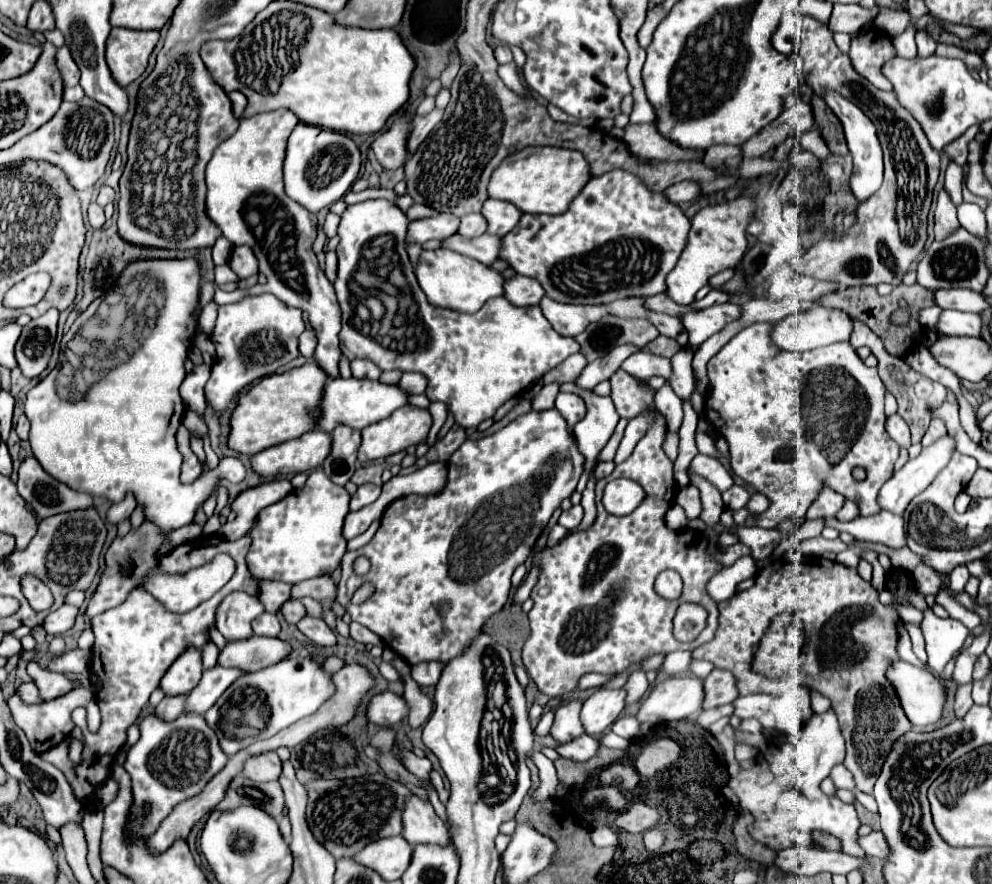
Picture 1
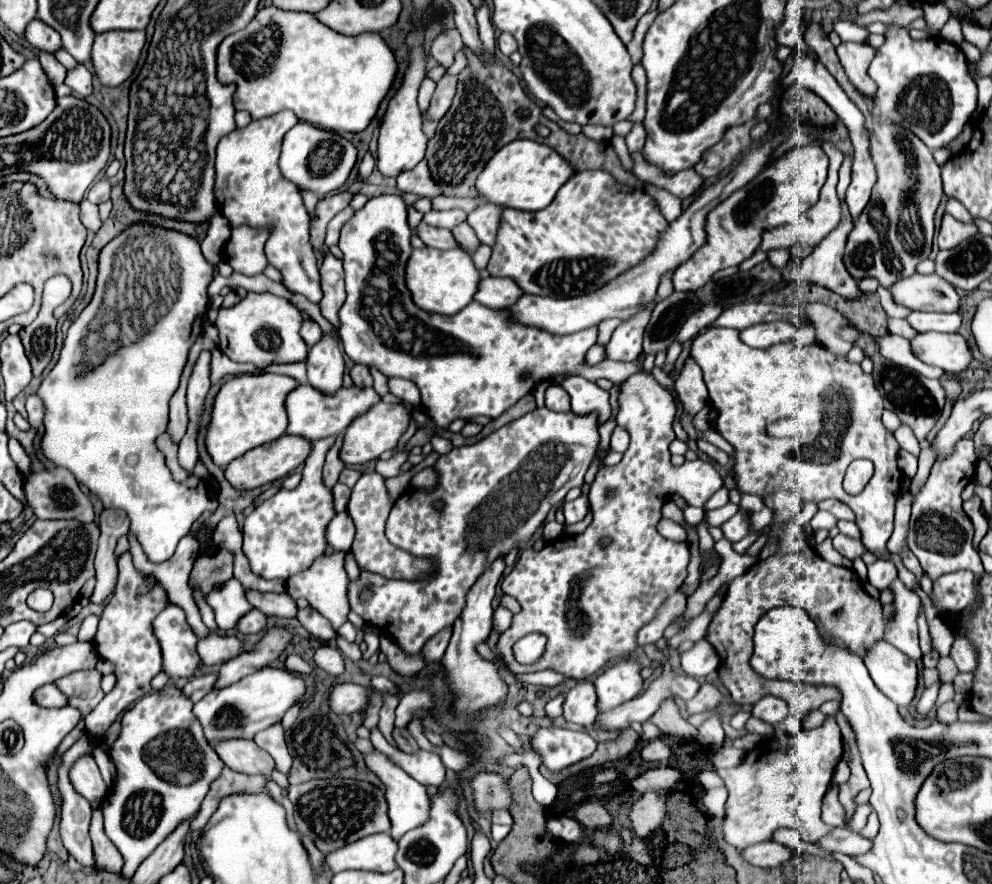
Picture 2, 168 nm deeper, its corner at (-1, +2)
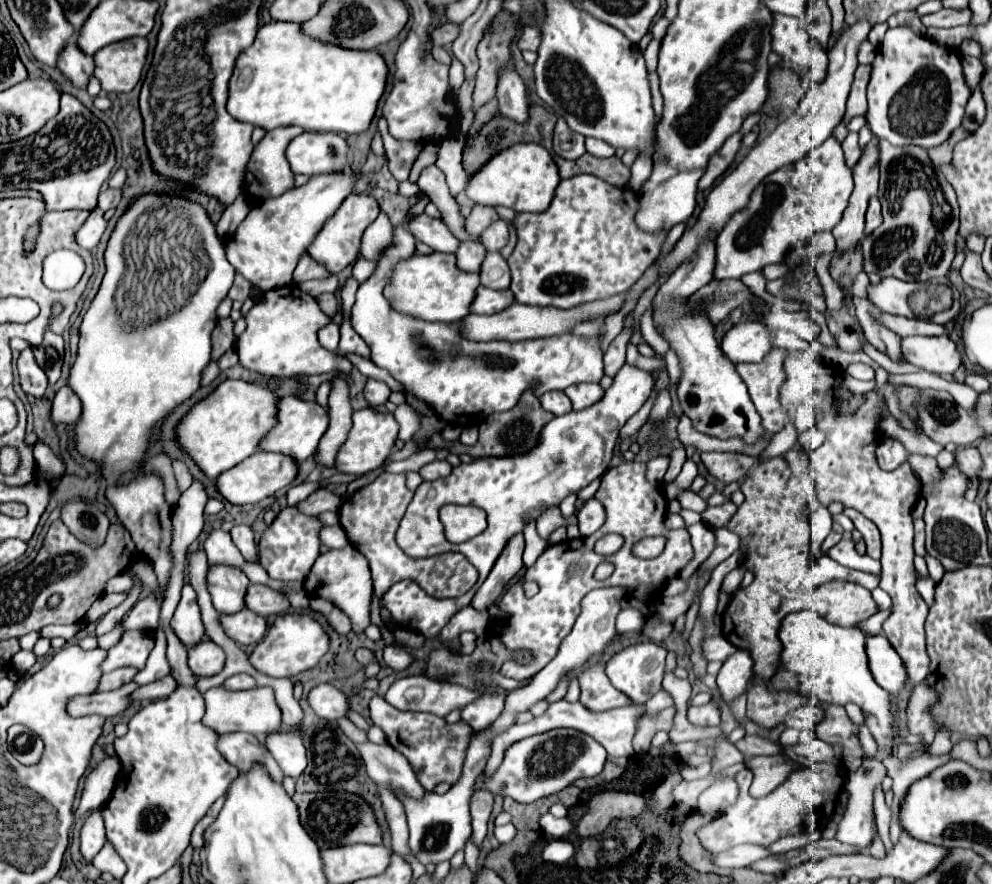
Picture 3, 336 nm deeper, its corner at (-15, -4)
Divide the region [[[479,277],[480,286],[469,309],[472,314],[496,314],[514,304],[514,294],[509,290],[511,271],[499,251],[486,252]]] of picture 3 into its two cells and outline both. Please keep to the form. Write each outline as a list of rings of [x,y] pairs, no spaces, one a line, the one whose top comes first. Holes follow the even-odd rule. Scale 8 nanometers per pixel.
[[[499,251],[486,252],[479,277],[480,285],[492,290],[506,291],[511,285],[511,271]]]
[[[480,285],[472,299],[469,311],[472,314],[491,315],[505,310],[514,302],[514,294],[511,290],[497,291]]]

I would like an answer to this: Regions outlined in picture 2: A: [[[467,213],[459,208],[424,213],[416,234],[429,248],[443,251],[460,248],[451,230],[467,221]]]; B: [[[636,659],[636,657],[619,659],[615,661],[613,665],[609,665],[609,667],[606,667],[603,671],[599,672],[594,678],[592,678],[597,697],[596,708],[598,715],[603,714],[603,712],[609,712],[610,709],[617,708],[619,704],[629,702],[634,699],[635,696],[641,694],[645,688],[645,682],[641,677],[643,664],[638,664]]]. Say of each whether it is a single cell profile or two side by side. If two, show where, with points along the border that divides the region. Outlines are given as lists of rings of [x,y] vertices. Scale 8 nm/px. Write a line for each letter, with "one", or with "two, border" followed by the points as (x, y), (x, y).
A: two, border (423, 220), (428, 225), (446, 227), (450, 231)
B: one

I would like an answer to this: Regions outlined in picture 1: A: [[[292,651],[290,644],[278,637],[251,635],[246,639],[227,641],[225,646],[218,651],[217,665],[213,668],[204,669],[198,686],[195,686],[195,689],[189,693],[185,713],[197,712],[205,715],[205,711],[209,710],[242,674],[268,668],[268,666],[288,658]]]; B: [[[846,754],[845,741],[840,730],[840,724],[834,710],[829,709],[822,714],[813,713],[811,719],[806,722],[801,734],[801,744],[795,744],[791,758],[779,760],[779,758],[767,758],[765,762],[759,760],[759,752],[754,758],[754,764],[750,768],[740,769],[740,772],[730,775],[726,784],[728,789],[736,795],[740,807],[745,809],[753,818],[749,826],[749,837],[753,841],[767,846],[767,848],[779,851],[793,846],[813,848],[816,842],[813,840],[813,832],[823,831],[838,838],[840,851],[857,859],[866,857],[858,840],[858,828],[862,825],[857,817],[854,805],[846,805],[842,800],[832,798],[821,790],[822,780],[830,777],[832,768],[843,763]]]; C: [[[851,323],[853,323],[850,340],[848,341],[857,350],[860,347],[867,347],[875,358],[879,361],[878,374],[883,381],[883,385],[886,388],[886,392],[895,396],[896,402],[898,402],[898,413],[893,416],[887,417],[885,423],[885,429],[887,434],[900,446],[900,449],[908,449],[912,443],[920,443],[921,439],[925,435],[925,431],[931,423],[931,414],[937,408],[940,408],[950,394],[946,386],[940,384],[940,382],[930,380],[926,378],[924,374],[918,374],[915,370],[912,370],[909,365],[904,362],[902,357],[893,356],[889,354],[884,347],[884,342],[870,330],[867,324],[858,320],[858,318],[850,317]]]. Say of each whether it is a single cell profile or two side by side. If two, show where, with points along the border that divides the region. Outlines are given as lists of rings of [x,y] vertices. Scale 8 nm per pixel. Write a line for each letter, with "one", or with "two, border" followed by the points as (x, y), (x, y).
A: two, border (217, 665), (238, 667), (244, 672)
B: one
C: two, border (898, 412), (898, 415), (908, 426), (912, 442)

